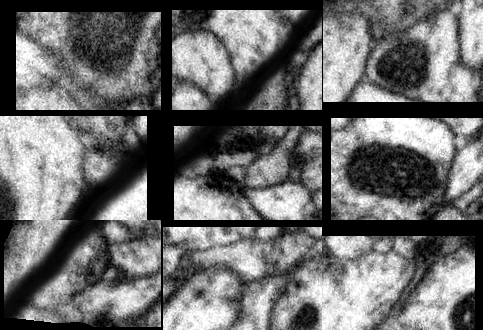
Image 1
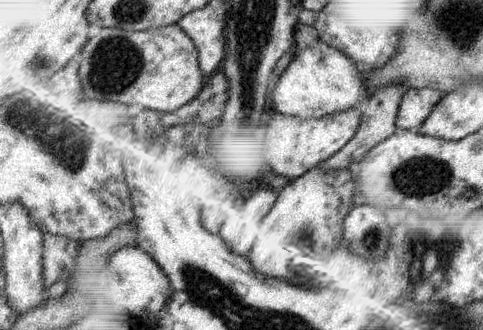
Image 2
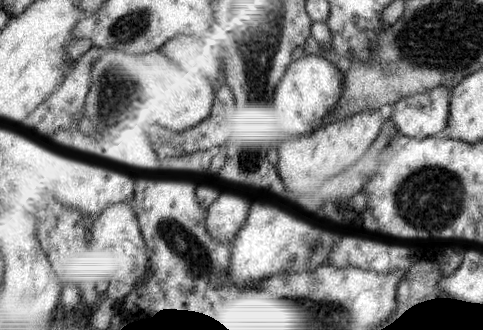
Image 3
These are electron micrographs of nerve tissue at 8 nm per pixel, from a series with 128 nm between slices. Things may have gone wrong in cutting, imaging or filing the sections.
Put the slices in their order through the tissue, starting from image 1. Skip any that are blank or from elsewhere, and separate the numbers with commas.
1, 3, 2

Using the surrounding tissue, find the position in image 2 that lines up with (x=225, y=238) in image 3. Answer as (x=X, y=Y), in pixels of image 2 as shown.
(x=227, y=268)

